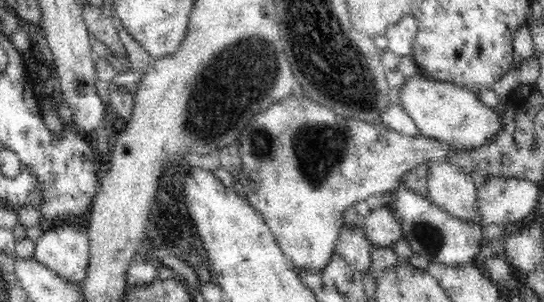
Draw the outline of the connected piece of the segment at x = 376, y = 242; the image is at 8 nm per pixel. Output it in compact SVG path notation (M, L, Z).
M383 206L380 209L374 209L367 216L362 229L371 247L376 249L388 249L402 239L400 225L394 222L388 207Z

